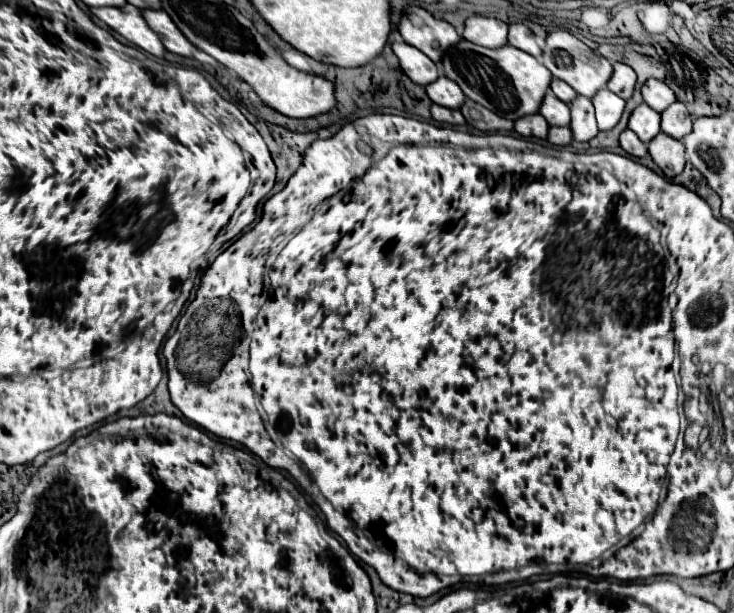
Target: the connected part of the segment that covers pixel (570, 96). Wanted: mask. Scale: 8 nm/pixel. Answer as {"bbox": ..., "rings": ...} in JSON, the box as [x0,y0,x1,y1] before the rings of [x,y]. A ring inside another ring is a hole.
{"bbox":[551,79,577,103],"rings":[[[553,79],[553,81],[551,81],[551,91],[553,91],[561,101],[565,101],[565,103],[571,103],[571,101],[577,97],[577,91],[575,91],[569,83],[565,83],[565,81],[561,81],[561,79]]]}

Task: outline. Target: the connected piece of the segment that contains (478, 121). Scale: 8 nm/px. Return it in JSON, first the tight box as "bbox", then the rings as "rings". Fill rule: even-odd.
{"bbox":[461,99,513,131],"rings":[[[467,99],[461,107],[463,117],[467,119],[467,123],[479,131],[513,131],[513,121],[503,119],[499,115],[495,115],[493,111],[487,111],[483,105]]]}

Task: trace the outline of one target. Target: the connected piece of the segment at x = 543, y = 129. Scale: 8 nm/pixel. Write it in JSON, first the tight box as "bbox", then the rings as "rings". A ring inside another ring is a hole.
{"bbox":[515,113,549,139],"rings":[[[535,113],[535,115],[525,115],[525,117],[517,119],[515,121],[515,131],[521,137],[545,139],[547,137],[547,131],[549,131],[549,125],[547,125],[547,121],[539,113]]]}

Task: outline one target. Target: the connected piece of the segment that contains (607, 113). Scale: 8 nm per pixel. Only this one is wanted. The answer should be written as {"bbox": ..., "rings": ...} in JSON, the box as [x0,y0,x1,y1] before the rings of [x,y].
{"bbox":[593,87,625,131],"rings":[[[607,87],[595,93],[593,105],[595,105],[595,115],[597,115],[597,123],[601,131],[613,129],[619,123],[621,113],[625,109],[625,101],[619,95],[615,95],[613,91],[609,91]]]}

